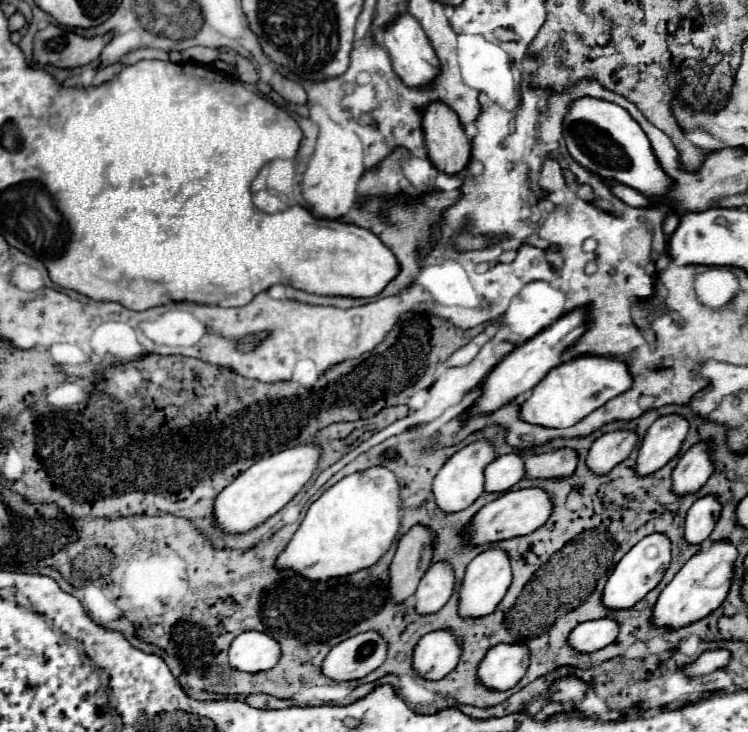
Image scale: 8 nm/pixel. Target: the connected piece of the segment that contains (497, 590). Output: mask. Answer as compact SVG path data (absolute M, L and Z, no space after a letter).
M488 549L476 555L466 567L464 583L460 589L460 615L462 617L484 617L496 609L496 605L506 595L512 583L512 567L508 559L508 551L504 549Z

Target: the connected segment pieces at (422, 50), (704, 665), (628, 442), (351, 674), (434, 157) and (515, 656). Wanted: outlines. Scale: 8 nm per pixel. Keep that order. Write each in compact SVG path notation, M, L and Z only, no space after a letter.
M408 11L398 15L392 23L388 23L382 29L382 37L380 39L382 39L382 45L390 53L390 61L392 61L392 67L394 67L396 75L408 87L424 87L424 85L430 85L434 81L434 77L440 71L440 63L436 59L436 53L434 53L428 37L424 33L424 29L420 27L420 23Z
M714 649L714 651L704 651L698 659L686 663L680 667L680 673L688 679L698 679L704 675L710 675L718 669L724 669L732 659L732 653L728 649Z
M636 431L604 433L594 441L586 463L594 473L604 475L614 465L624 461L634 451L636 443L638 443L638 433Z
M366 631L344 639L322 663L324 675L334 681L350 681L360 679L378 669L388 653L388 645L378 631Z
M432 101L422 113L428 159L442 173L456 175L470 161L470 141L458 115L440 101Z
M500 643L482 659L478 667L478 679L488 689L506 691L524 677L528 663L530 651L524 647L524 643Z

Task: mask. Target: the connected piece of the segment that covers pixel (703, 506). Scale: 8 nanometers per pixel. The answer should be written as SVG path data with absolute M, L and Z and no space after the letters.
M716 495L700 497L688 511L684 537L688 543L704 543L720 517L720 499Z

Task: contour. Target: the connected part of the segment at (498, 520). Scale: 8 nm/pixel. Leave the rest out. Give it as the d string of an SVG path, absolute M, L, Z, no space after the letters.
M540 487L506 491L500 499L488 503L474 515L474 519L470 523L472 543L482 545L482 543L494 543L494 541L510 539L510 537L518 537L518 535L528 535L548 521L548 517L552 515L552 509L554 509L554 505L552 505L548 491L544 491Z

